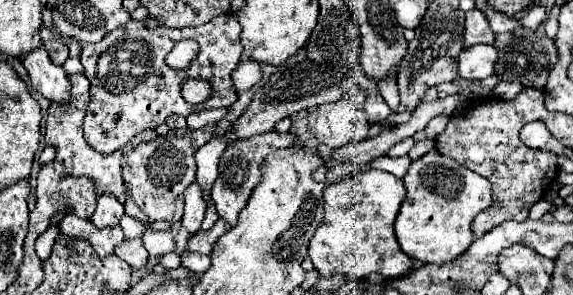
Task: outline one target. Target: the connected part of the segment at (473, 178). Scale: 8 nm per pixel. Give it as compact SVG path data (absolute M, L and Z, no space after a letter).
M428 151L424 157L412 161L404 175L406 201L396 217L396 237L408 257L422 263L448 263L462 255L474 241L470 229L474 217L492 203L490 181L454 159Z

